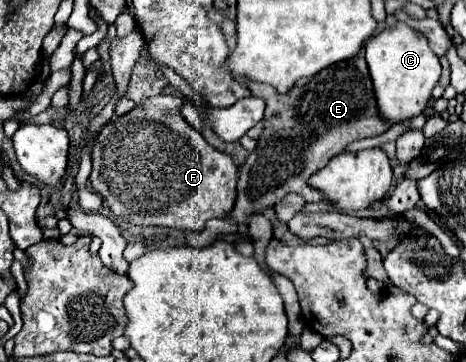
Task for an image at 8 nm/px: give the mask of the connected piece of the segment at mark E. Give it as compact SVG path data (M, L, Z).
M354 56L350 60L338 62L334 66L328 66L320 74L316 74L308 84L302 88L292 88L286 94L276 92L276 88L260 82L252 82L248 78L240 78L248 90L254 96L260 96L266 100L266 116L264 116L264 130L260 138L256 140L256 148L248 154L244 166L240 168L240 180L238 180L238 196L236 204L230 212L230 216L236 222L246 222L246 216L250 212L260 212L264 206L272 206L276 200L282 200L288 192L298 192L306 198L306 202L322 202L324 194L318 192L308 184L308 178L324 168L328 160L336 154L340 154L348 144L362 140L362 138L372 138L378 134L384 134L390 124L380 116L374 88L368 76L368 66L364 56Z

